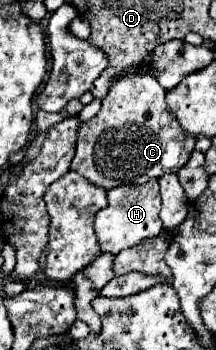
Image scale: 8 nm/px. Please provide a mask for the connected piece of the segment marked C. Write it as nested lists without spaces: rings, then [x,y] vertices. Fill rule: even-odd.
[[[131,74],[113,84],[99,114],[81,124],[71,170],[105,190],[121,184],[145,184],[161,174],[179,172],[195,150],[195,142],[197,138],[185,134],[173,118],[161,84],[149,74]]]

